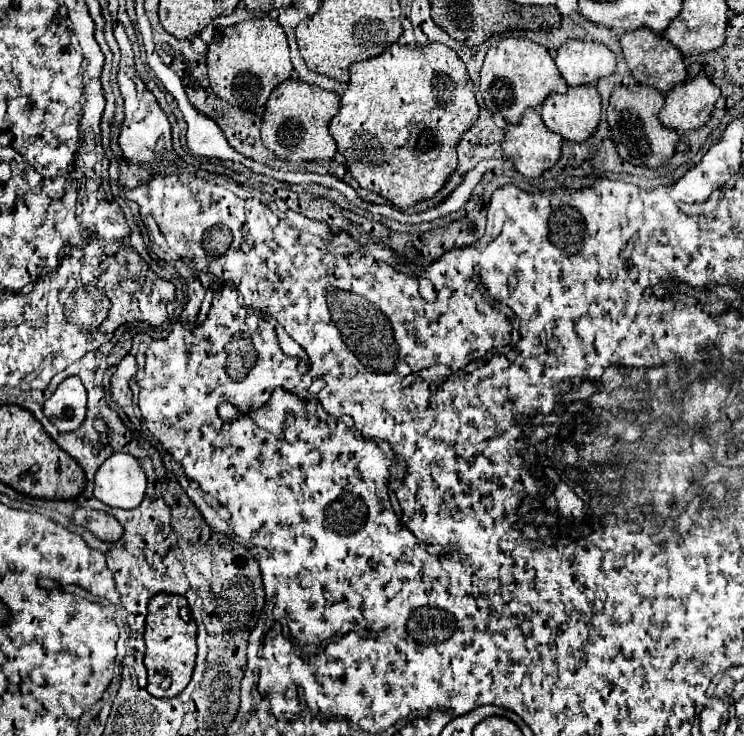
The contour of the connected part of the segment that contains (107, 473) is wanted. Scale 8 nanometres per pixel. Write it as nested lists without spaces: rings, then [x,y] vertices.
[[[113,454],[95,472],[93,494],[111,508],[137,508],[143,502],[145,488],[145,472],[131,454]]]

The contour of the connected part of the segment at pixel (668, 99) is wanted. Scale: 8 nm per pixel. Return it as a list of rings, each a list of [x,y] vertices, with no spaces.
[[[705,76],[675,86],[665,96],[665,108],[661,110],[661,122],[677,132],[703,128],[715,110],[721,90]]]

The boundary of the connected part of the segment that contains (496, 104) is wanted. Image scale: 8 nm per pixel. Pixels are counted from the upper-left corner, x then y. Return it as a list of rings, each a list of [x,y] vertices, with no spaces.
[[[505,38],[489,46],[481,66],[479,92],[485,100],[485,108],[491,112],[491,116],[499,114],[509,124],[519,124],[525,110],[541,106],[543,100],[553,92],[565,94],[567,88],[569,86],[559,74],[547,48],[527,38]]]

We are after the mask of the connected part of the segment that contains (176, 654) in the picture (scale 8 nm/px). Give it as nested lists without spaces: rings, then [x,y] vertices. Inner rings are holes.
[[[155,594],[149,600],[149,612],[147,612],[147,620],[145,620],[145,668],[147,668],[147,690],[151,696],[157,698],[173,698],[177,694],[181,694],[181,690],[189,684],[191,674],[193,674],[193,666],[195,666],[195,656],[197,656],[197,646],[195,646],[195,634],[197,634],[197,626],[195,620],[191,616],[189,604],[183,596],[177,594]],[[159,670],[165,670],[171,676],[171,686],[167,690],[163,690],[159,686],[161,682],[161,674]]]

